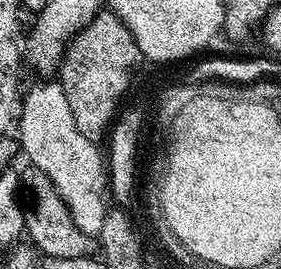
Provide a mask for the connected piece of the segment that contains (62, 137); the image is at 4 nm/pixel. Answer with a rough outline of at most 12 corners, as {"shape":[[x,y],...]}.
{"shape":[[42,79],[16,117],[20,149],[76,227],[97,235],[108,165]]}

